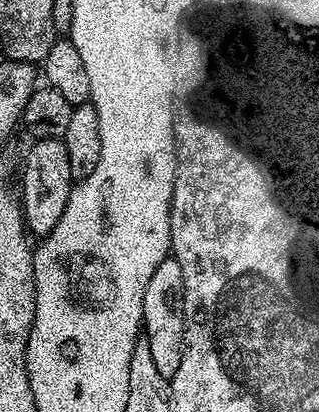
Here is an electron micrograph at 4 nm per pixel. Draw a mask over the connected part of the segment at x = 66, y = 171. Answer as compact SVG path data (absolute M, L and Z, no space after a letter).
M42 137L32 142L29 154L25 157L25 166L20 166L21 189L19 200L25 218L25 228L34 238L43 239L59 223L63 207L71 195L75 178L71 175L71 161L67 159L67 147L60 137Z

